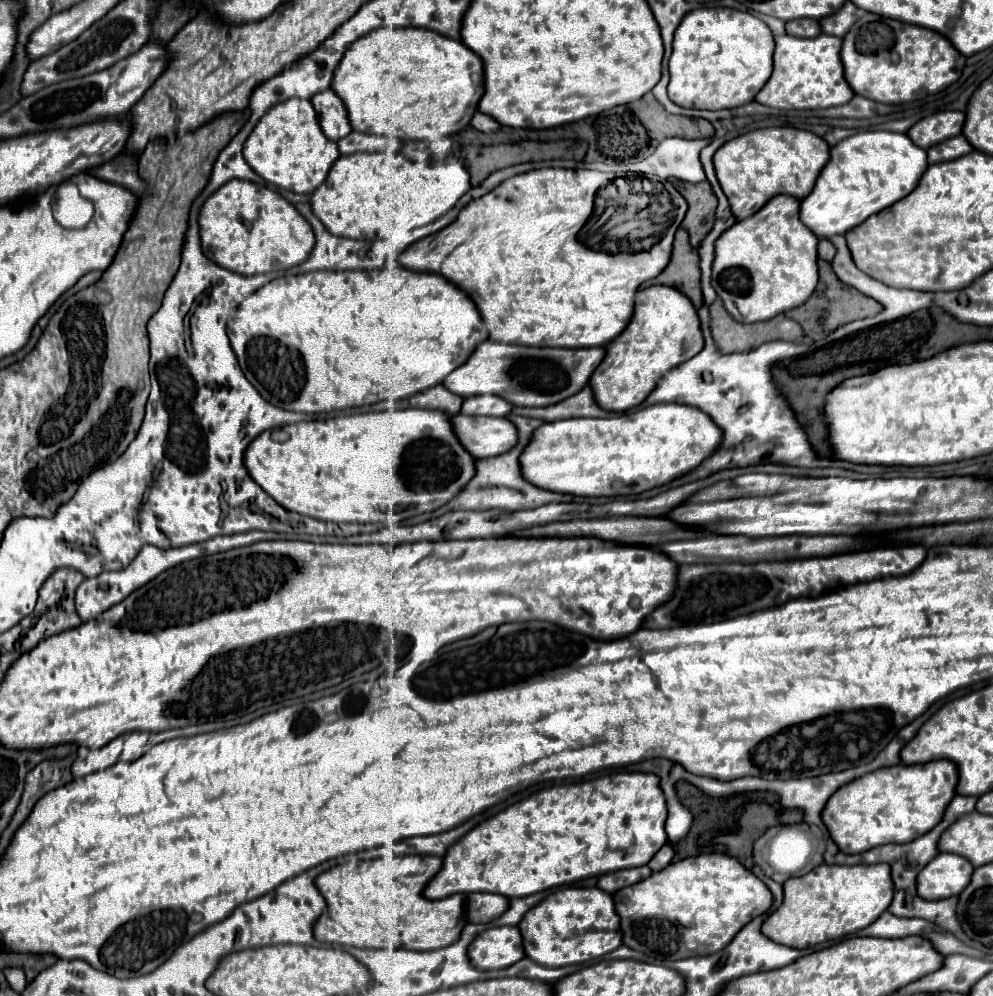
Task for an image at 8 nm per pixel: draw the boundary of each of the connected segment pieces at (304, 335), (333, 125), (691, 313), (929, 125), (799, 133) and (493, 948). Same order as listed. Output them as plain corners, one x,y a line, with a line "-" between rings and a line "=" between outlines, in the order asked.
402,265
398,267
384,267
374,271
310,271
302,275
288,275
274,279
260,287
256,293
252,293
228,319
228,337
230,345
240,361
240,369
246,375
246,379
256,387
256,391
272,405
286,409
286,411
298,411
298,413
332,413
332,411
344,411
352,407
364,407
378,401
398,401
406,399
410,395
416,395
424,389
430,389
434,385
440,385
448,373
452,373
456,367
464,365
468,357
476,351
480,343
488,339
488,329
484,327
484,321
474,305
474,301
452,281
444,279
436,273
418,273
410,271
=
332,89
316,93
310,101
318,113
320,127
328,139
338,141
352,131
350,121
348,121
348,111
=
652,285
636,293
634,317
626,331
606,345
606,357
594,371
590,385
594,399
606,411
638,407
670,369
692,359
704,347
700,317
692,301
674,287
=
940,111
930,117
920,119
910,131
908,137
922,149
930,149
936,143
942,143
950,137
962,133
966,115
960,111
=
770,127
750,131
724,143
714,155
714,165
732,213
738,221
744,221
776,195
792,195
800,201
806,199
828,159
830,145
822,137
794,127
=
492,927
482,931
468,947
470,963
478,969
504,969
524,957
518,927

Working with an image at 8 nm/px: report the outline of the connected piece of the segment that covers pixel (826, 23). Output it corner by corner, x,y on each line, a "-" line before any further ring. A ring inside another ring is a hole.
846,1
840,11
836,11
836,13
832,13
832,15
820,19
820,25
822,25
822,31
824,31
826,35
844,37
844,35
850,31
850,27
856,23
856,19
860,19
860,17
864,17
864,15
866,15
864,9
856,7
852,1

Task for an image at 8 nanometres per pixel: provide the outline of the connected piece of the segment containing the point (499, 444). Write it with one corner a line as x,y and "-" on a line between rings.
454,415
452,417
456,435
472,451
476,459
496,457
510,451
518,443
518,431
514,423
504,417
496,419
472,419
468,415

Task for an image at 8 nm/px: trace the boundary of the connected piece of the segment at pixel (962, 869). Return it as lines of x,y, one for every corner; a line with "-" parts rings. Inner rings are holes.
954,853
936,855
918,875
918,895
924,899
944,899
958,895
970,883
974,865

